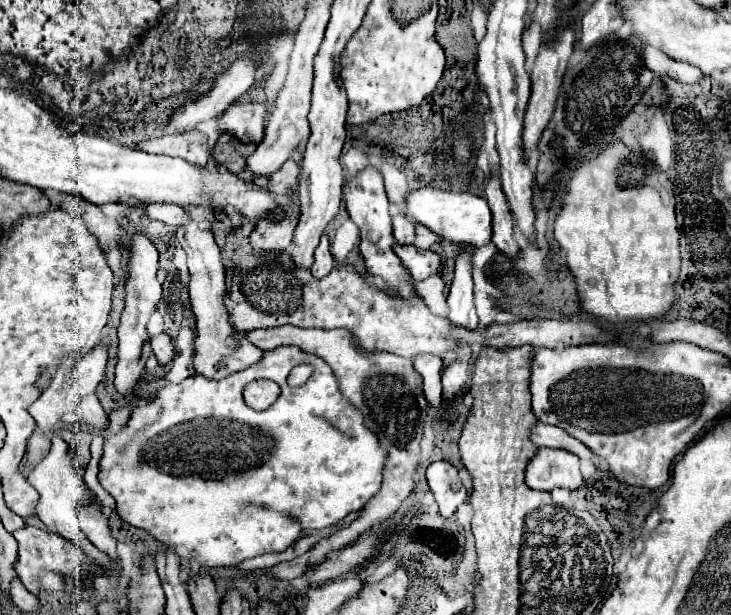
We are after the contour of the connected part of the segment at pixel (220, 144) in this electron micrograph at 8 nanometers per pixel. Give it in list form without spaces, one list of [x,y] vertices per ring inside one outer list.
[[[219,135],[215,147],[213,147],[213,157],[219,165],[227,167],[233,173],[243,173],[245,169],[245,157],[253,153],[257,148],[255,143],[241,143],[233,135]]]

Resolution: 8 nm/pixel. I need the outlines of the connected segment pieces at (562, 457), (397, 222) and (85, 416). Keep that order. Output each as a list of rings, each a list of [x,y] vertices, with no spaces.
[[[547,447],[537,449],[537,455],[527,465],[525,481],[531,489],[539,491],[551,491],[555,487],[575,491],[585,485],[579,457],[563,449]]]
[[[395,215],[395,217],[393,217],[393,237],[395,237],[397,243],[401,243],[401,245],[413,243],[413,239],[415,239],[413,223],[411,223],[407,217],[403,217],[403,215]]]
[[[89,395],[89,397],[85,397],[81,401],[81,405],[79,405],[79,421],[91,423],[91,425],[95,425],[99,429],[105,429],[107,415],[105,415],[105,411],[103,411],[103,407],[97,401],[95,395]]]

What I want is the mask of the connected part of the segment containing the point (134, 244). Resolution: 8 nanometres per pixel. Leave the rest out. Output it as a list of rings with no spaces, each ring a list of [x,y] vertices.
[[[137,233],[131,237],[129,243],[129,265],[127,265],[127,283],[125,283],[125,309],[121,313],[121,323],[117,327],[119,333],[119,361],[115,367],[115,387],[119,389],[119,393],[129,395],[133,391],[133,387],[137,385],[143,369],[145,369],[145,361],[151,353],[149,349],[149,335],[147,335],[147,321],[151,317],[153,307],[159,303],[161,299],[161,285],[157,281],[157,261],[159,261],[159,253],[155,249],[155,245],[151,243],[151,239],[147,239],[145,235]]]

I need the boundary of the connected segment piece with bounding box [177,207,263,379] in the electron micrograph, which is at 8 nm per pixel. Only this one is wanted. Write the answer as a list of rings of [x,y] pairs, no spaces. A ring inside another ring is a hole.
[[[183,207],[191,217],[191,223],[185,223],[177,229],[177,241],[187,253],[189,267],[189,299],[197,319],[197,337],[195,337],[195,355],[193,365],[195,373],[205,379],[223,379],[237,371],[243,371],[261,361],[261,349],[251,345],[245,339],[245,333],[235,331],[229,325],[229,307],[227,307],[227,291],[225,291],[225,267],[221,263],[219,247],[213,239],[211,229],[199,229],[199,221],[215,221],[209,207]]]

